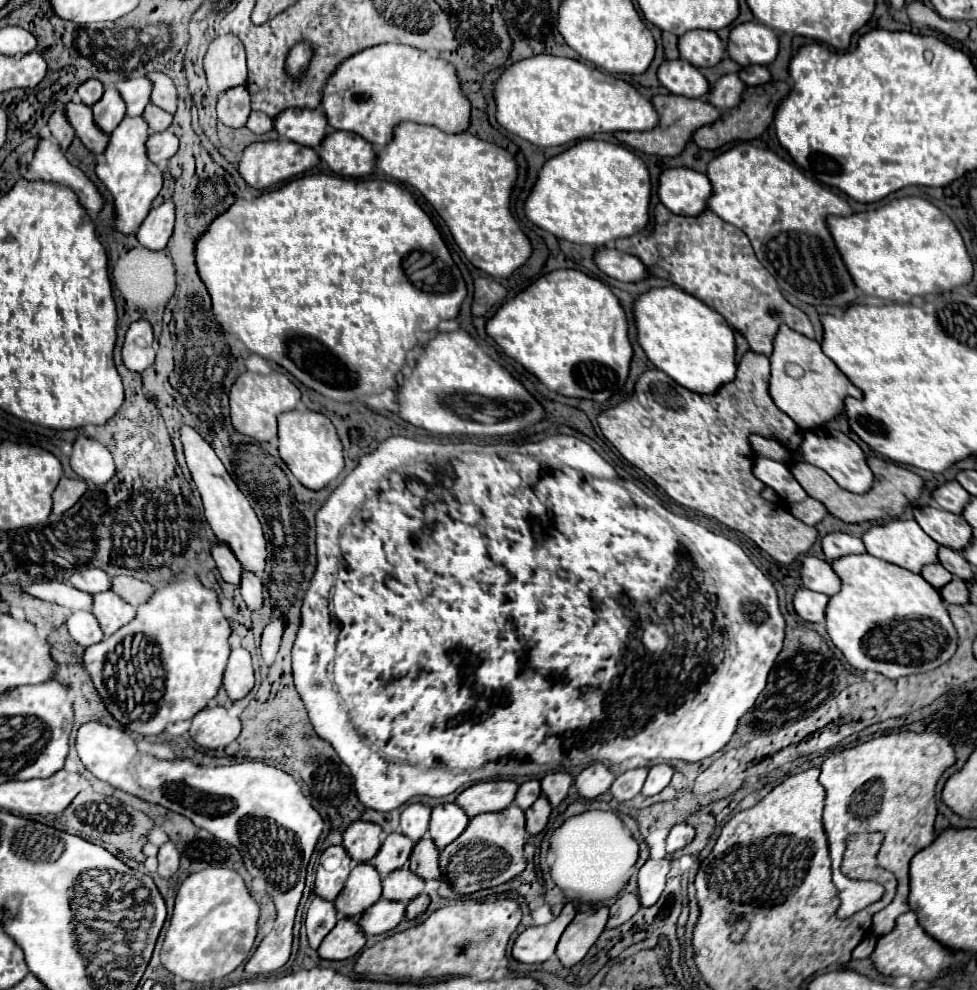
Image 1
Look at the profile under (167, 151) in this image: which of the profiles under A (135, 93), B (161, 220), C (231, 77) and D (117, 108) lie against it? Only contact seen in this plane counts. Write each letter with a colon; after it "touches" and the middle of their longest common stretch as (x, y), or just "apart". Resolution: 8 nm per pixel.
A: apart
B: apart
C: apart
D: apart

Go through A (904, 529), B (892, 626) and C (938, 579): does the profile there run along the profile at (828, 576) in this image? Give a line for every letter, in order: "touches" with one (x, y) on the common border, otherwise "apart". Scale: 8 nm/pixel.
A: apart
B: touches (838, 577)
C: apart

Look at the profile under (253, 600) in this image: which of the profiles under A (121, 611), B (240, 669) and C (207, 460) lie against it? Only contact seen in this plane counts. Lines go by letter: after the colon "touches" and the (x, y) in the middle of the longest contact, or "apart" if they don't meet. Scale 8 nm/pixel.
A: apart
B: apart
C: touches (252, 573)

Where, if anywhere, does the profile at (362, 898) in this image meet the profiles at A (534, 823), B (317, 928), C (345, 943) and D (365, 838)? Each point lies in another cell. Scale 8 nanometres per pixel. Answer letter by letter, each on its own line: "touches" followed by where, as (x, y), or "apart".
A: apart
B: touches (335, 909)
C: touches (347, 917)
D: touches (361, 863)

